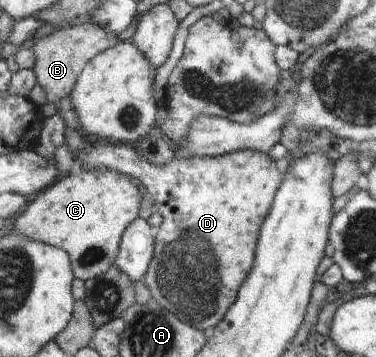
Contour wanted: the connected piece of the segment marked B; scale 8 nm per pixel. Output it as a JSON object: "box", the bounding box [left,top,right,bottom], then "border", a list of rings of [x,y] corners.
{"box":[31,23,118,102],"border":[[[94,23],[62,26],[59,30],[36,40],[36,43],[31,46],[36,54],[36,64],[31,69],[35,71],[36,82],[46,92],[48,102],[58,102],[62,101],[64,97],[69,97],[72,90],[75,90],[76,82],[86,68],[87,62],[118,43],[116,34],[108,34],[104,28],[100,28],[98,24]]]}

